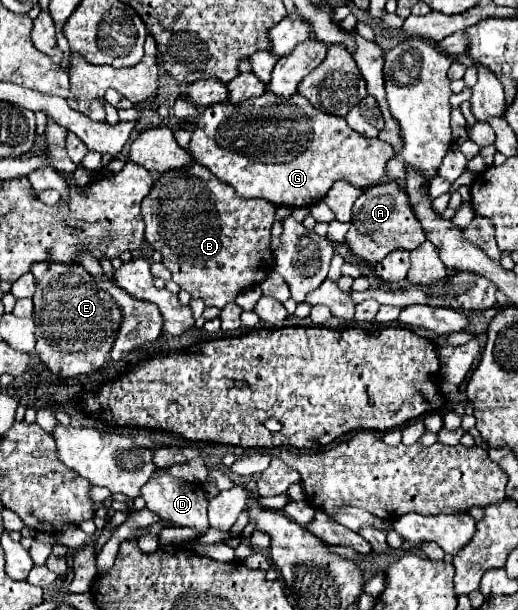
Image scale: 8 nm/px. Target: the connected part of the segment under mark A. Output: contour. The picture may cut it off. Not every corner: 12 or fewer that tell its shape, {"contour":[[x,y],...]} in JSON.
{"contour":[[398,181],[368,187],[346,243],[378,265],[426,241]]}

